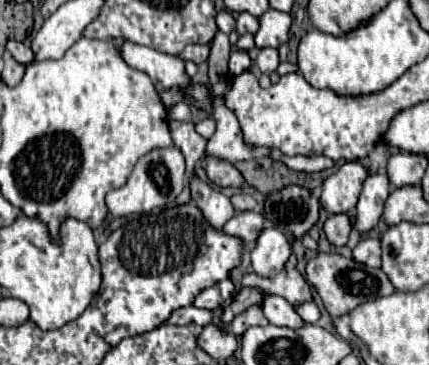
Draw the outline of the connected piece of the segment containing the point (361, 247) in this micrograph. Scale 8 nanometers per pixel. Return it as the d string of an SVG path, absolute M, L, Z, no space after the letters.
M363 238L353 250L353 258L365 266L381 268L381 242L373 238Z

